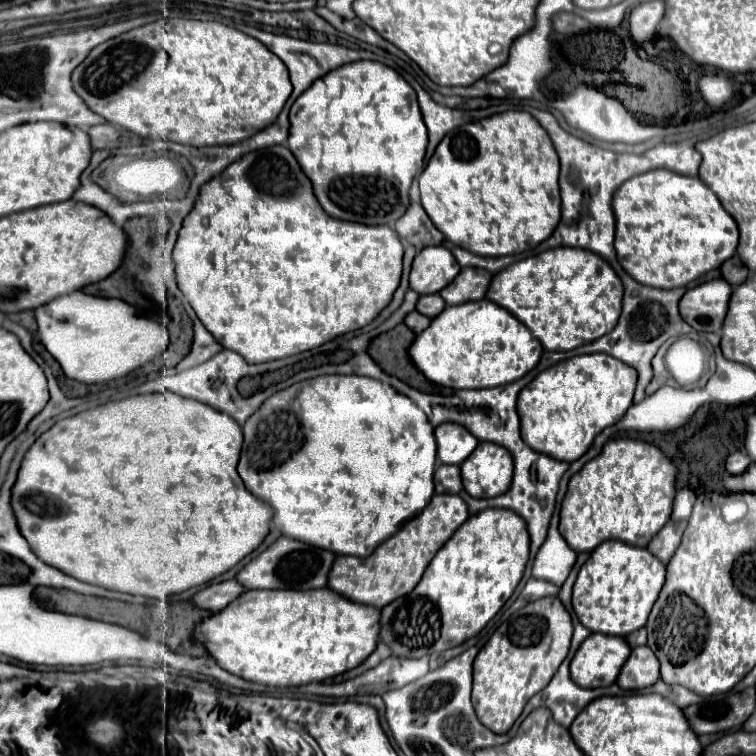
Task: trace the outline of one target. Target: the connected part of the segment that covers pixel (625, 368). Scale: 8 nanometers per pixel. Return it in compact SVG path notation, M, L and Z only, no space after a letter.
M596 352L572 356L540 372L518 398L522 438L536 452L574 462L608 426L616 424L634 398L638 372L622 360Z

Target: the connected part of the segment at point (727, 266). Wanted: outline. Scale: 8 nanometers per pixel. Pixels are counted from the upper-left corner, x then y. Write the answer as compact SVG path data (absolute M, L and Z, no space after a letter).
M732 256L730 260L726 260L720 270L722 270L722 278L728 280L732 286L742 284L748 276L748 268L742 264L742 260L738 256Z

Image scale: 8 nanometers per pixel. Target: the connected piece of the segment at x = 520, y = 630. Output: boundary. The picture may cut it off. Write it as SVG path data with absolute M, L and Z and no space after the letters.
M546 596L520 608L506 620L474 660L472 704L478 720L492 732L508 732L526 702L548 686L564 662L572 640L572 618L558 596Z

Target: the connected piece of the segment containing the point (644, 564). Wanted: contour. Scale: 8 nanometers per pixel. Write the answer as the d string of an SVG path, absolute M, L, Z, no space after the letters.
M620 540L602 542L588 562L580 568L572 604L580 622L590 632L604 632L610 636L628 636L642 628L648 614L666 582L666 564L662 564L646 548L630 546Z

